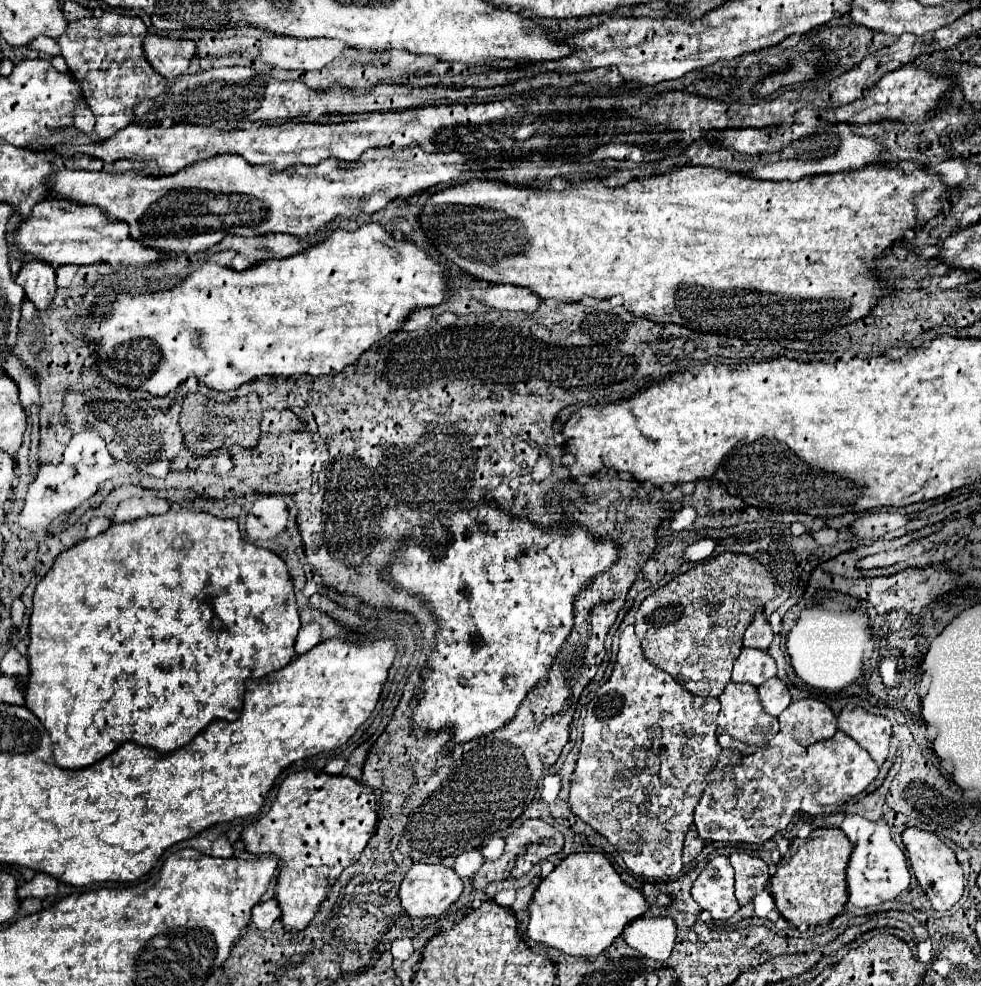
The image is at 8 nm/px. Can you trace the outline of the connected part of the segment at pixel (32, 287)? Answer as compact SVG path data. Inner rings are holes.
M31 261L21 267L15 279L25 289L25 299L39 311L45 311L55 297L55 269L43 261Z

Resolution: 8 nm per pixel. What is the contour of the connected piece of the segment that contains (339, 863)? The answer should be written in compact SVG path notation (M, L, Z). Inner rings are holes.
M303 769L291 773L279 787L279 795L271 805L269 813L253 823L251 827L243 829L241 839L245 849L253 855L273 855L281 861L281 871L277 877L275 897L283 911L281 919L287 931L291 929L305 929L313 915L319 909L319 903L327 897L329 887L337 881L345 867L359 861L367 841L373 837L377 827L377 809L379 797L371 787L361 785L359 781L345 777L345 775L327 775L317 769Z

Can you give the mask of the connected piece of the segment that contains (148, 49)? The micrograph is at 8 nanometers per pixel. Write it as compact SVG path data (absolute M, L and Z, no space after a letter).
M147 35L143 41L147 61L167 81L175 81L177 77L187 73L195 49L197 47L193 41L181 41L181 39L177 41L159 35Z

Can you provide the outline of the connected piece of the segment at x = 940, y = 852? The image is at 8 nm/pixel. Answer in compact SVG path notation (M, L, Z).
M909 827L903 831L903 843L909 853L909 861L913 867L913 873L923 887L925 895L931 899L931 905L935 911L949 911L963 895L965 883L963 883L963 869L955 859L955 853L951 847L947 847L937 835L929 831L921 831L915 827Z

